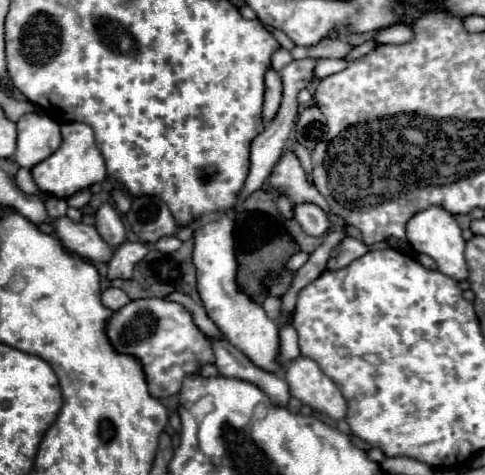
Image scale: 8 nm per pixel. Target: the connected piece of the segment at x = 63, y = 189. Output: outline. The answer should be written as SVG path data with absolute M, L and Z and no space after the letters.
M81 122L63 124L61 136L63 136L61 148L55 154L51 154L47 160L37 164L31 170L31 174L37 182L37 186L41 188L41 192L57 196L57 198L69 198L79 190L85 190L93 184L103 182L107 176L107 170L105 170L105 158L95 144L95 136L93 136L91 126L81 124Z

